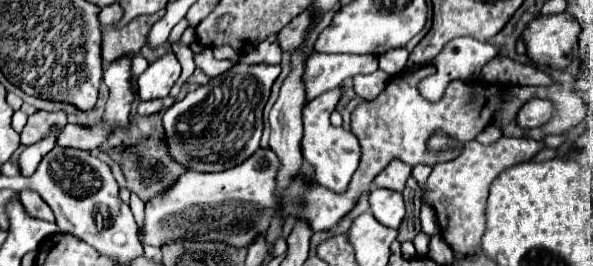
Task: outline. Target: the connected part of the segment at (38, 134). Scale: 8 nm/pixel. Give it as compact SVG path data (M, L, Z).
M36 111L34 115L30 115L26 127L20 133L22 143L32 145L40 141L48 133L50 125L58 125L58 129L62 129L66 125L66 113L64 111Z

